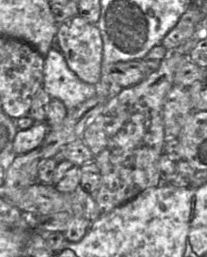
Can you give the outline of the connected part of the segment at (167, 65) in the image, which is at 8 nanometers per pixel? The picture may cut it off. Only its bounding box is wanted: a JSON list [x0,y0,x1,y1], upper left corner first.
[81,51,188,215]

